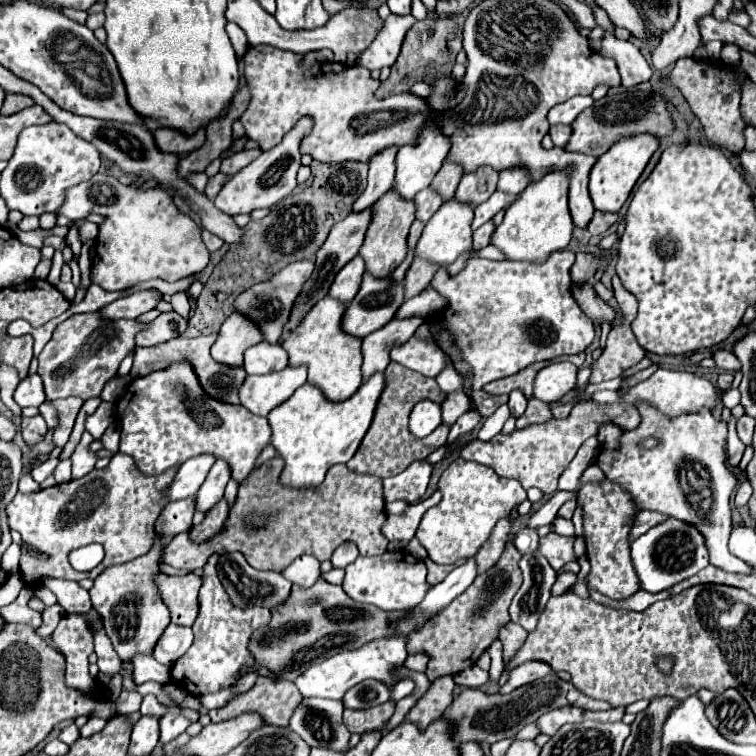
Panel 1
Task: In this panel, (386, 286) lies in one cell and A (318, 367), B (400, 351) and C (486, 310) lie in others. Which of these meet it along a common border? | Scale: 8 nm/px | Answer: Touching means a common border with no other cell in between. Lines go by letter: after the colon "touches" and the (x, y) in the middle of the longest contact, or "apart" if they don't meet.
A: touches (344, 330)
B: apart
C: apart

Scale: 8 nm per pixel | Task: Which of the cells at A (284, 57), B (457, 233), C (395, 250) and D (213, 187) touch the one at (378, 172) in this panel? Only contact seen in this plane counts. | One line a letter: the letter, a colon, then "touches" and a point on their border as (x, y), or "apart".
A: touches (382, 149)
B: apart
C: touches (381, 196)
D: apart

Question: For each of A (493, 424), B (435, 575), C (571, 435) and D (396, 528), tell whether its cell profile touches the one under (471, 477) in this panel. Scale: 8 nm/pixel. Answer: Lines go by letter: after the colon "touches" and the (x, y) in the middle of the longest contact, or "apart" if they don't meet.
A: apart
B: touches (442, 563)
C: touches (494, 471)
D: touches (427, 510)

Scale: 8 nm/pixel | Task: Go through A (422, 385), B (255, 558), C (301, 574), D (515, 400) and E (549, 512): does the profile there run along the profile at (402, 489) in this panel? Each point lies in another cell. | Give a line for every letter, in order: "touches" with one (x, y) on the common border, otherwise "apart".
A: touches (398, 473)
B: touches (383, 492)
C: apart
D: apart
E: apart

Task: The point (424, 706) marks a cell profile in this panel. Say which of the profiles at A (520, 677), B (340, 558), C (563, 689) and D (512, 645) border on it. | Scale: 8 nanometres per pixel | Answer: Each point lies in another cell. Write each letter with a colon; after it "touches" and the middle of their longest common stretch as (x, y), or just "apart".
A: apart
B: apart
C: touches (448, 705)
D: apart

